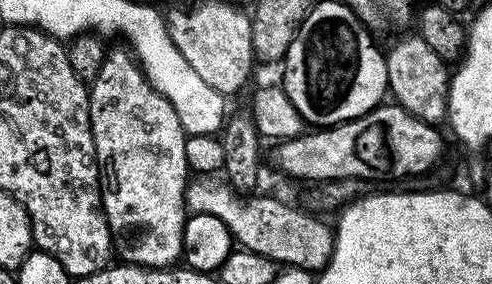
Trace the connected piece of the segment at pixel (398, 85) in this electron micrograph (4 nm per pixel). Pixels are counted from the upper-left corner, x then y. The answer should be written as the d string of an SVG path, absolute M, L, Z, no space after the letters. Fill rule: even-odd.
M410 35L399 36L399 41L391 47L390 53L388 49L385 54L389 96L420 120L438 123L438 120L446 117L446 97L450 94L451 70L447 62L442 61L422 37L406 36Z

